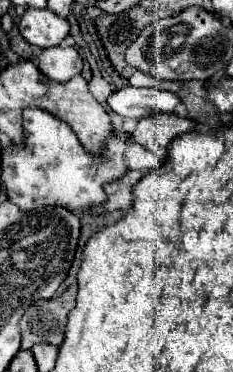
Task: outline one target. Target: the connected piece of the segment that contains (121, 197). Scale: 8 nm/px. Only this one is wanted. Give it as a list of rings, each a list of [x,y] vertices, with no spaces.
[[[138,169],[138,171],[128,171],[122,179],[110,183],[106,187],[106,195],[108,195],[108,201],[102,205],[102,207],[94,207],[92,213],[98,215],[98,213],[104,213],[104,211],[114,211],[114,209],[128,209],[132,207],[132,187],[146,175],[150,173],[152,169]]]

